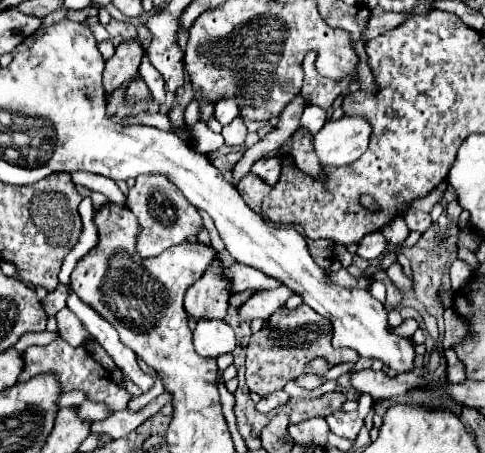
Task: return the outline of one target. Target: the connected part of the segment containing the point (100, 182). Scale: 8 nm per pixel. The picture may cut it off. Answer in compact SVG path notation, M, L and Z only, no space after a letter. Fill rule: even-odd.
M89 172L71 173L74 184L81 184L93 191L101 192L110 202L125 204L126 196L121 192L115 181L97 174Z

